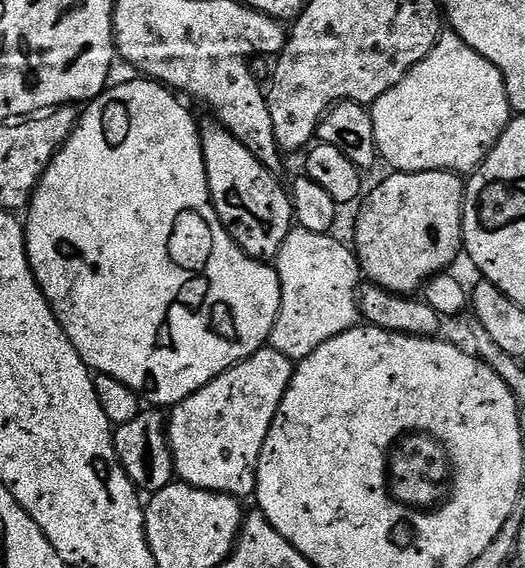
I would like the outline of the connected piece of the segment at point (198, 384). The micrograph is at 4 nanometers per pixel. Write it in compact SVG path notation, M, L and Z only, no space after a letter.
M138 80L127 81L116 89L108 88L82 110L79 120L75 122L75 130L55 154L45 175L39 180L35 194L31 196L30 206L25 213L27 258L57 323L61 323L65 335L69 335L69 343L77 347L77 355L81 355L88 369L125 383L125 387L138 393L140 398L147 400L148 397L155 404L152 406L174 407L270 342L281 307L281 283L274 264L258 261L243 253L221 223L211 202L201 129L198 124L195 126L190 111L182 105L184 102L158 81Z

